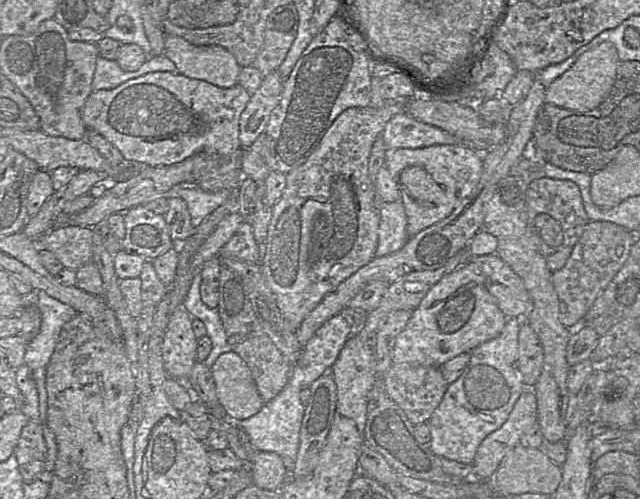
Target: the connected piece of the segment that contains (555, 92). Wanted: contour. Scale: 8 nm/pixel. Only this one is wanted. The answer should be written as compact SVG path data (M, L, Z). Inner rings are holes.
M603 42L583 53L575 63L556 78L545 91L545 103L573 111L589 111L598 107L610 94L619 63L616 47Z

